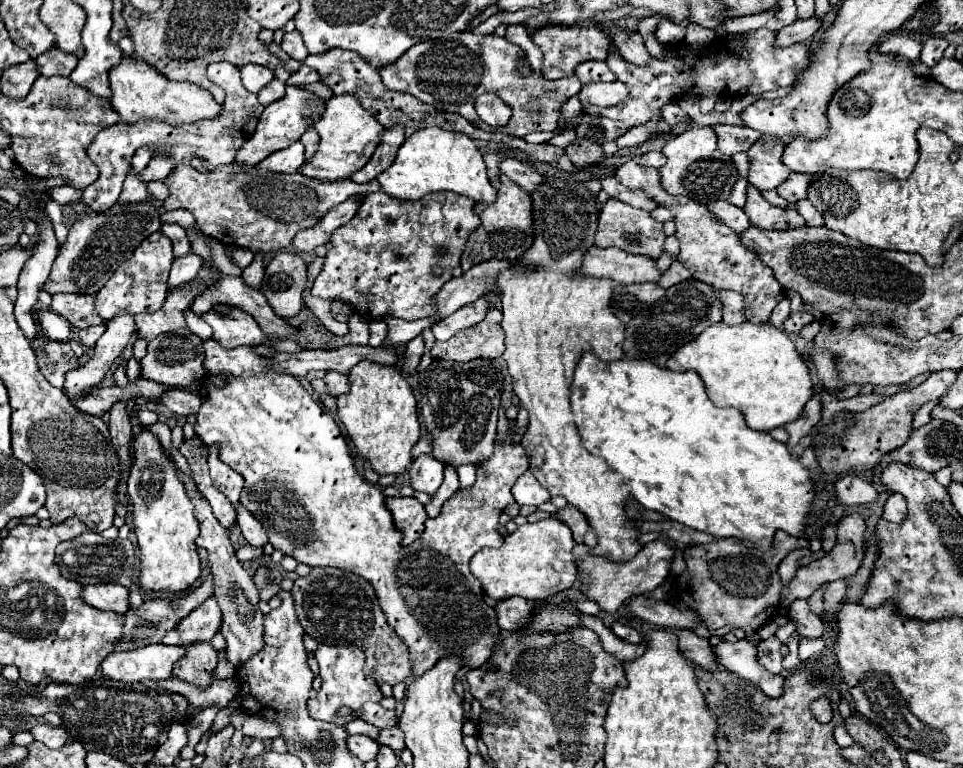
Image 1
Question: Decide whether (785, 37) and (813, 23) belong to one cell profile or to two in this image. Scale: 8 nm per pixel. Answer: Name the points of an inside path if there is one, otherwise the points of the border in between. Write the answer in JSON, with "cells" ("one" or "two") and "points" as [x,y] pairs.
{"cells":"one","points":[[783,35]]}

